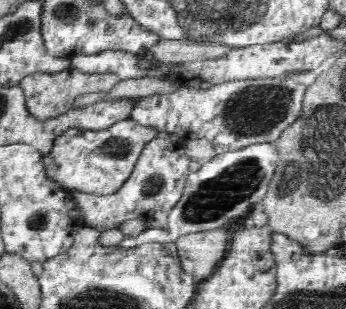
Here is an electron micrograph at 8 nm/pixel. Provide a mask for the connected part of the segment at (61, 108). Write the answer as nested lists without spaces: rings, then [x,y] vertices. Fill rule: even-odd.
[[[70,64],[66,69],[55,73],[47,73],[42,71],[36,71],[28,73],[20,80],[20,87],[23,89],[25,95],[25,104],[32,115],[40,117],[40,119],[47,119],[53,117],[58,113],[70,110],[73,107],[75,98],[78,94],[88,93],[102,93],[106,90],[106,86],[102,86],[102,80],[106,78],[106,75],[90,74],[80,71]]]

